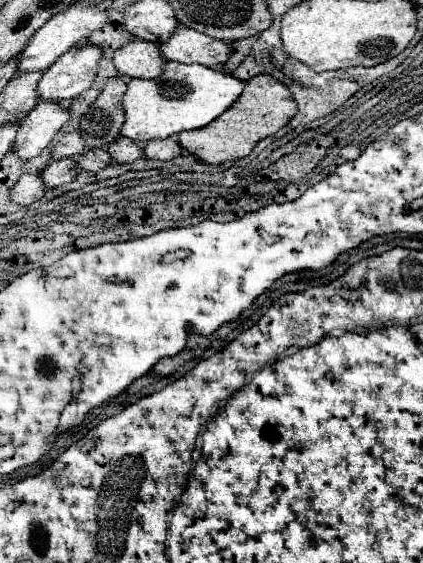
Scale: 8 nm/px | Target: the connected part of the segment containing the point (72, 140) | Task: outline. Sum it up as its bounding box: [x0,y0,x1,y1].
[53,133,87,159]

